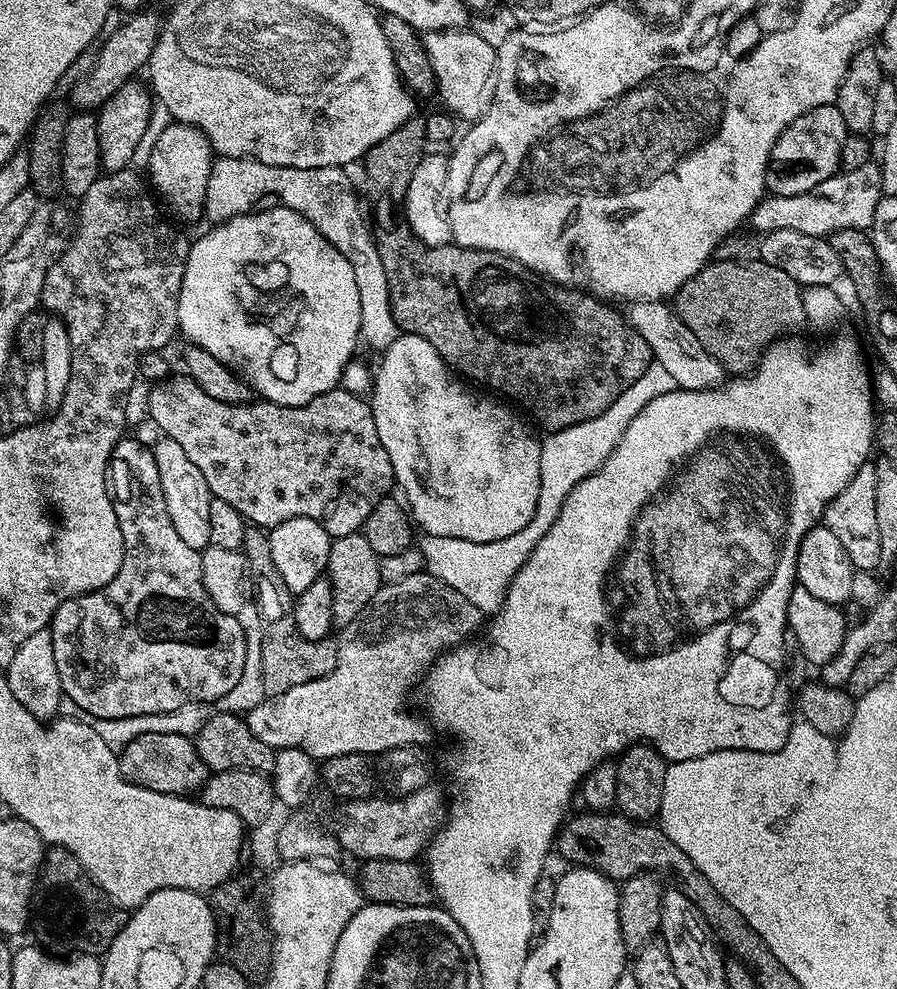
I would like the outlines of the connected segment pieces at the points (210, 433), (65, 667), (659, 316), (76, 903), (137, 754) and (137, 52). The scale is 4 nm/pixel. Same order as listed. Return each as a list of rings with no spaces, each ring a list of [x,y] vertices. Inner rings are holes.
[[[182,375],[157,383],[152,390],[148,396],[149,418],[202,470],[213,497],[230,502],[249,525],[271,530],[290,518],[314,518],[333,538],[354,534],[363,529],[370,510],[394,488],[394,466],[390,466],[390,454],[386,454],[386,446],[378,438],[371,403],[342,386],[321,392],[309,404],[297,408],[275,402],[218,402],[202,386]]]
[[[121,438],[114,446],[112,457],[108,460],[108,493],[114,506],[114,514],[118,514],[118,526],[124,539],[124,557],[118,574],[104,588],[96,592],[88,592],[85,596],[76,596],[73,600],[62,602],[52,615],[50,635],[54,638],[54,662],[58,665],[58,678],[62,682],[65,696],[74,698],[86,714],[94,714],[98,718],[114,718],[129,720],[135,716],[149,716],[163,712],[176,712],[187,704],[212,704],[219,702],[234,686],[238,686],[238,678],[242,678],[242,666],[246,666],[246,638],[240,625],[239,615],[231,616],[218,606],[206,592],[202,582],[201,553],[195,548],[186,546],[182,538],[178,538],[178,530],[174,530],[174,522],[170,522],[170,510],[166,510],[166,498],[162,494],[162,482],[158,478],[158,466],[154,462],[154,454],[146,443],[139,444],[136,440]]]
[[[638,300],[629,303],[627,308],[628,323],[634,330],[638,330],[638,334],[642,334],[642,338],[646,338],[646,346],[650,346],[653,361],[673,376],[677,388],[684,388],[687,392],[711,390],[725,379],[726,370],[720,361],[710,355],[706,346],[702,346],[702,342],[694,338],[694,334],[690,334],[690,330],[667,303],[658,300]]]
[[[81,864],[76,868],[76,880],[52,880],[46,869],[40,869],[34,893],[34,924],[40,927],[36,936],[41,941],[37,941],[49,953],[99,957],[108,951],[124,922],[121,909],[92,881]]]
[[[138,734],[138,738],[119,749],[118,759],[120,773],[131,784],[171,796],[187,797],[199,793],[210,775],[195,743],[182,734]]]
[[[136,14],[125,22],[121,28],[109,31],[103,37],[104,45],[92,64],[92,69],[77,82],[72,88],[72,104],[76,110],[96,110],[101,104],[106,103],[117,90],[133,79],[136,71],[147,65],[152,53],[152,47],[156,44],[158,35],[158,20],[145,14]],[[108,36],[108,37],[107,37]]]

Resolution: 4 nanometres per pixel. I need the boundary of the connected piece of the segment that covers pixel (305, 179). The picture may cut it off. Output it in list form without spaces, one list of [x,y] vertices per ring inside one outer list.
[[[220,156],[212,162],[210,182],[204,199],[204,216],[206,220],[209,220],[207,222],[209,225],[224,224],[230,218],[240,216],[243,212],[253,211],[255,202],[262,197],[262,194],[276,194],[283,207],[293,208],[295,212],[307,218],[339,250],[342,258],[350,262],[350,267],[354,269],[354,282],[358,285],[358,306],[362,306],[360,340],[368,343],[372,348],[383,350],[390,347],[398,335],[394,314],[390,310],[390,290],[386,282],[386,270],[382,270],[382,258],[378,258],[374,232],[366,219],[365,209],[364,212],[360,209],[360,200],[356,197],[355,190],[352,189],[352,180],[344,172],[347,171],[343,167],[279,168],[242,156]]]

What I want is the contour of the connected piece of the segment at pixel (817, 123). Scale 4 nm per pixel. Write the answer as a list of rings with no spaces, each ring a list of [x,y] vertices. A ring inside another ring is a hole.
[[[835,103],[823,104],[806,114],[802,114],[774,142],[774,150],[768,159],[768,173],[766,174],[765,189],[774,196],[787,196],[793,191],[792,172],[800,172],[799,191],[809,192],[831,176],[841,171],[840,155],[842,146],[849,138],[848,127],[838,114]]]

